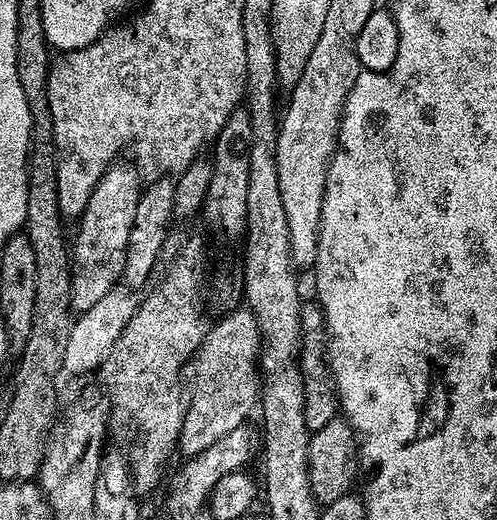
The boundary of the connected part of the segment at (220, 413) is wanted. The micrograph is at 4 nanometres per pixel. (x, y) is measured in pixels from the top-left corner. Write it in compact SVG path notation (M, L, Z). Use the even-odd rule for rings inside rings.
M239 306L228 316L214 321L203 339L203 345L189 361L189 395L187 409L179 431L178 451L190 458L201 454L217 438L225 438L229 430L237 430L248 423L247 415L256 411L260 403L261 375L258 365L260 335L257 318L246 307Z

